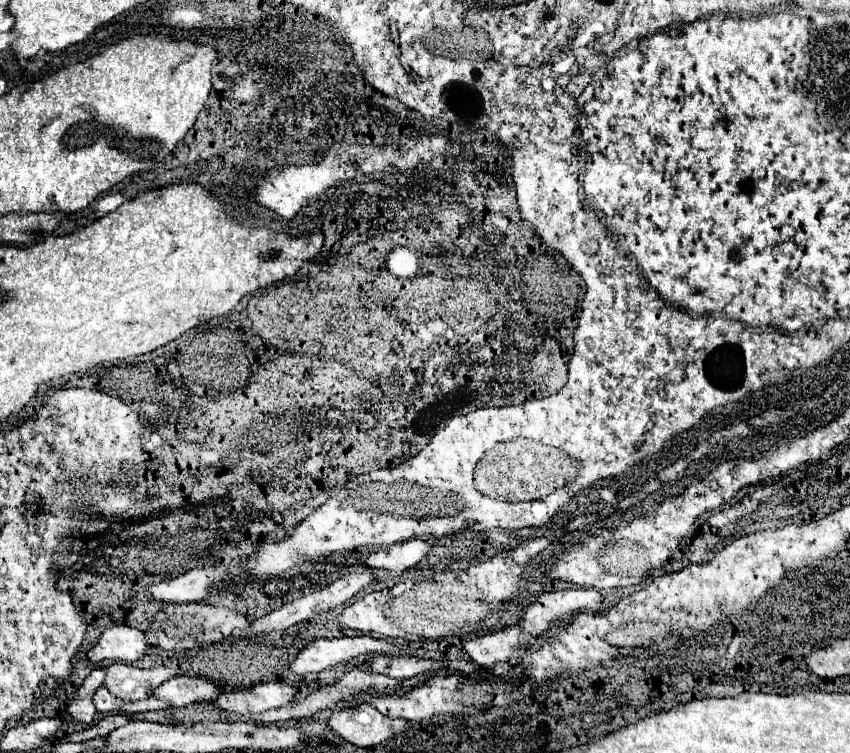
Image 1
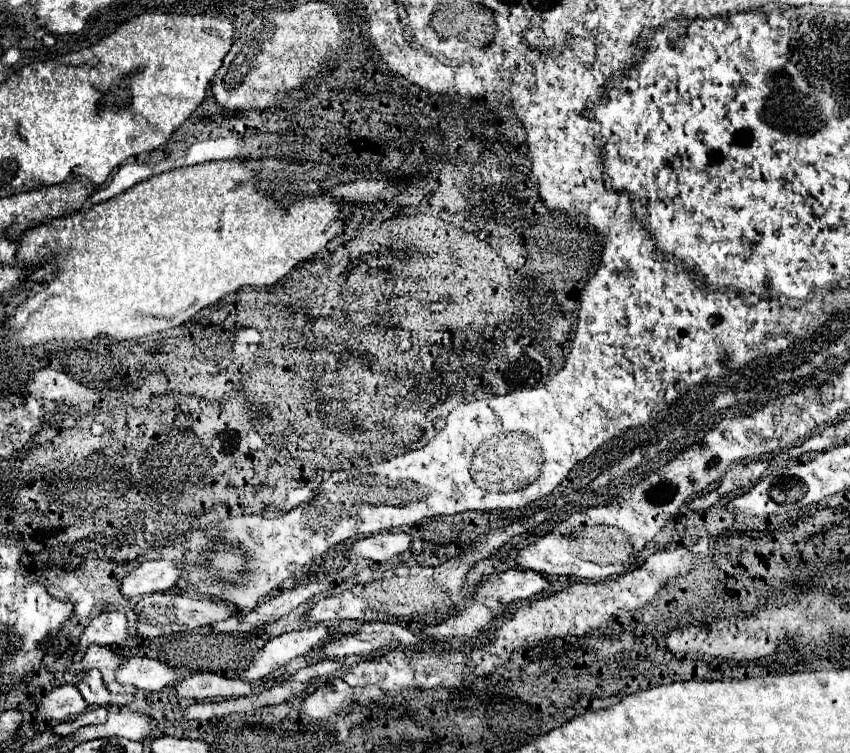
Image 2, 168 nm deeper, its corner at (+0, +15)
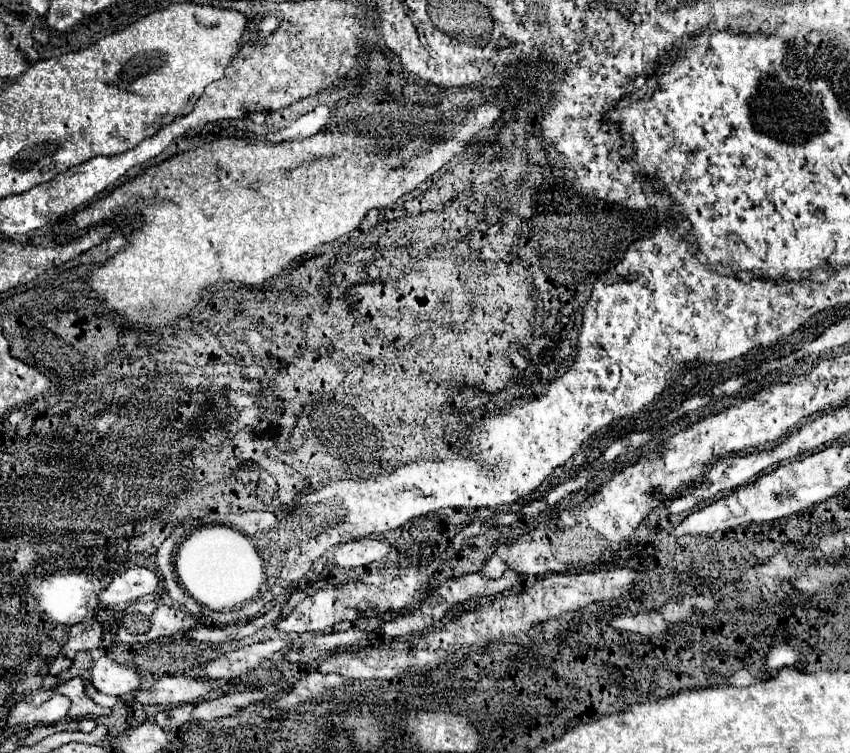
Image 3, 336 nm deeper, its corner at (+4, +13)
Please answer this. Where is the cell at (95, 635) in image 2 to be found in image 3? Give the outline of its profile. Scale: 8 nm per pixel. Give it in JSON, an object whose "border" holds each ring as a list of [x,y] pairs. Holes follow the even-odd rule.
{"border":[[[88,620],[88,622],[74,624],[70,628],[68,642],[62,646],[62,650],[58,652],[54,664],[50,666],[50,674],[56,676],[62,670],[68,670],[70,664],[72,664],[72,660],[74,660],[74,656],[78,652],[96,650],[100,646],[100,640],[102,640],[102,624],[100,622]]]}

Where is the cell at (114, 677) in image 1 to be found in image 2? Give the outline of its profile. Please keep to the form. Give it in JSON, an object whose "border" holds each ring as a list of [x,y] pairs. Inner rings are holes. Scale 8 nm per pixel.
{"border":[[[90,644],[90,648],[86,650],[86,656],[80,662],[80,668],[98,668],[106,680],[106,688],[110,692],[132,692],[130,684],[120,684],[116,680],[116,672],[122,666],[124,656],[114,654],[110,648],[106,646],[98,646],[98,644]]]}

